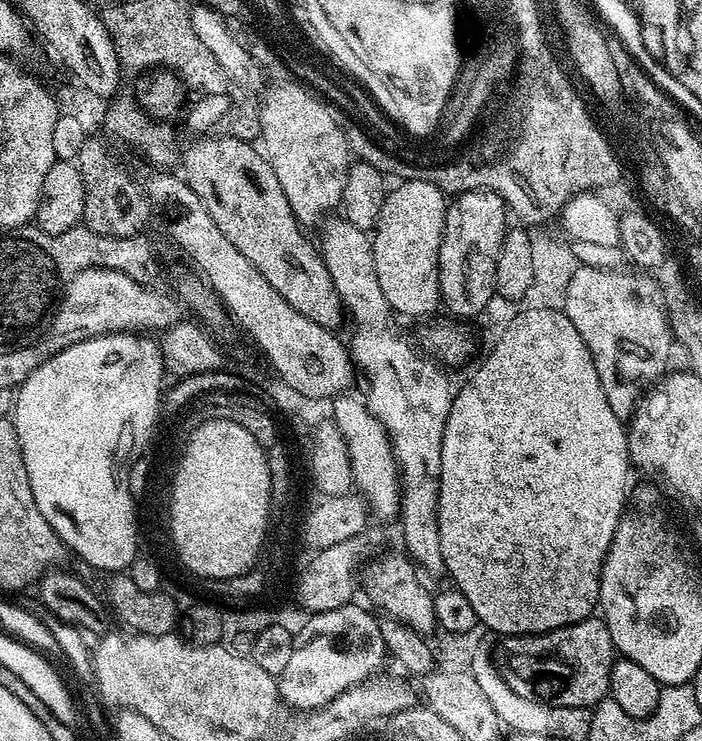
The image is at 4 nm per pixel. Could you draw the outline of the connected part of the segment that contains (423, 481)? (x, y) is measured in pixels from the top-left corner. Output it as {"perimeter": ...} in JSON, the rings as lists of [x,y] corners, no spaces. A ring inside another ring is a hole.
{"perimeter":[[[343,218],[325,219],[322,227],[319,229],[320,240],[318,239],[318,247],[320,255],[324,257],[326,262],[326,270],[330,270],[330,278],[334,278],[334,286],[340,295],[341,305],[352,315],[352,344],[350,340],[350,355],[352,363],[364,375],[364,380],[368,383],[368,396],[366,395],[366,403],[369,410],[378,418],[378,422],[382,422],[384,429],[388,431],[388,437],[392,439],[392,453],[396,455],[396,467],[400,469],[400,511],[398,513],[398,521],[400,520],[400,532],[404,535],[403,551],[423,571],[425,572],[444,572],[444,559],[442,558],[442,538],[438,538],[438,490],[440,489],[440,475],[442,474],[442,434],[446,430],[446,418],[450,414],[450,406],[452,405],[452,397],[454,395],[453,385],[448,385],[448,376],[443,367],[433,357],[425,354],[415,343],[404,337],[404,332],[400,329],[401,321],[398,319],[397,313],[393,312],[390,302],[386,302],[386,294],[382,294],[382,286],[378,286],[378,274],[374,271],[374,250],[372,249],[372,238],[369,233],[364,232],[358,226],[354,226],[348,220]]]}

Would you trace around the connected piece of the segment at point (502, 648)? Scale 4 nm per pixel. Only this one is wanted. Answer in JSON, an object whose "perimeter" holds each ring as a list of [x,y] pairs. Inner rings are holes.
{"perimeter":[[[589,618],[577,624],[555,628],[553,632],[539,632],[533,636],[505,636],[499,642],[501,644],[496,644],[494,648],[498,674],[502,674],[506,686],[514,690],[514,694],[530,698],[530,702],[542,702],[559,708],[591,709],[609,695],[610,670],[618,653],[603,619]]]}

